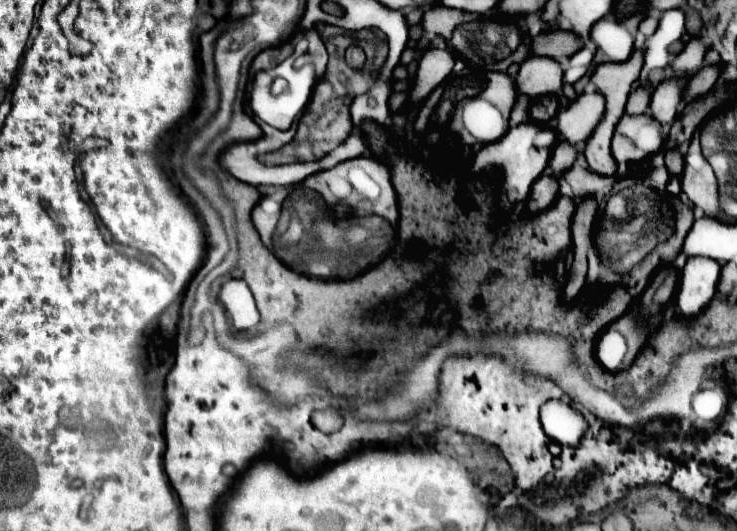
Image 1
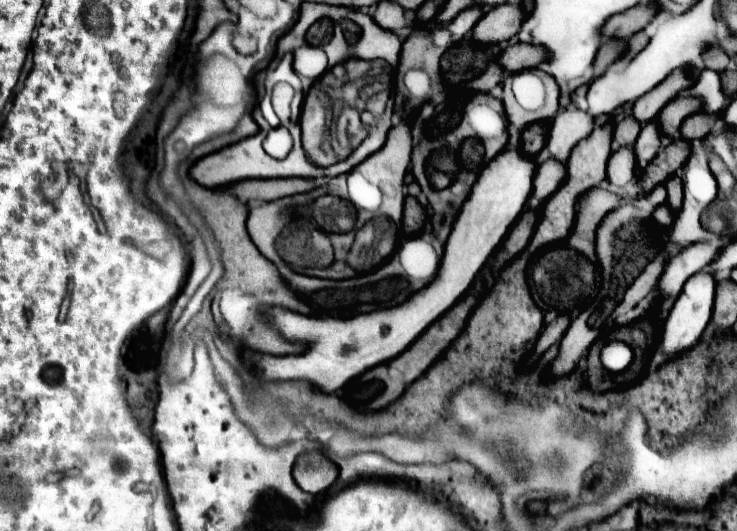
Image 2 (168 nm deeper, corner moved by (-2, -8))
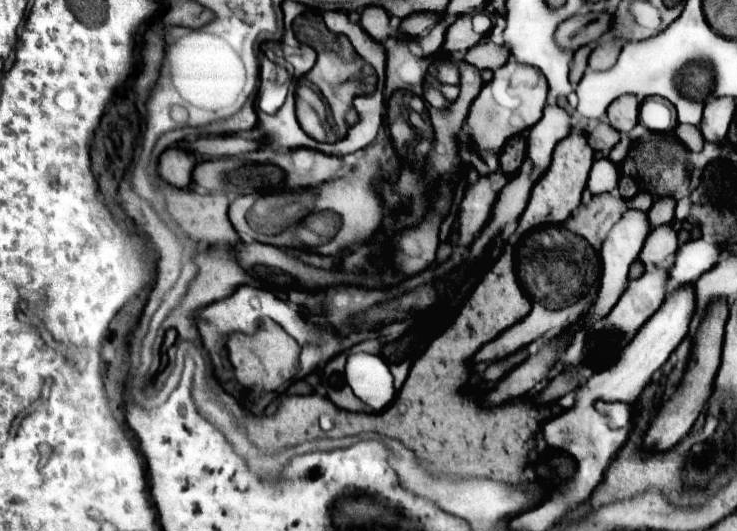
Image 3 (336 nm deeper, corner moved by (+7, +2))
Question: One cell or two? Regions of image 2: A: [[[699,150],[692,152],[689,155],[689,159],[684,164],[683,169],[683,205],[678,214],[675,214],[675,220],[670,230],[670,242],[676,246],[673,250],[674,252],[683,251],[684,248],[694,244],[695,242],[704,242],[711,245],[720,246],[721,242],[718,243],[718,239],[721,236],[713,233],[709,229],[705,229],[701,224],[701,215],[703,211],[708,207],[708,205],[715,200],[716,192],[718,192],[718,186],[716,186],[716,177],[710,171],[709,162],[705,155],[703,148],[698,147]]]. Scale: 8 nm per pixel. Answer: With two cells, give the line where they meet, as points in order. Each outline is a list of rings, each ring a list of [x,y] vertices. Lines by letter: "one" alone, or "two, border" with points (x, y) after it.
A: one

